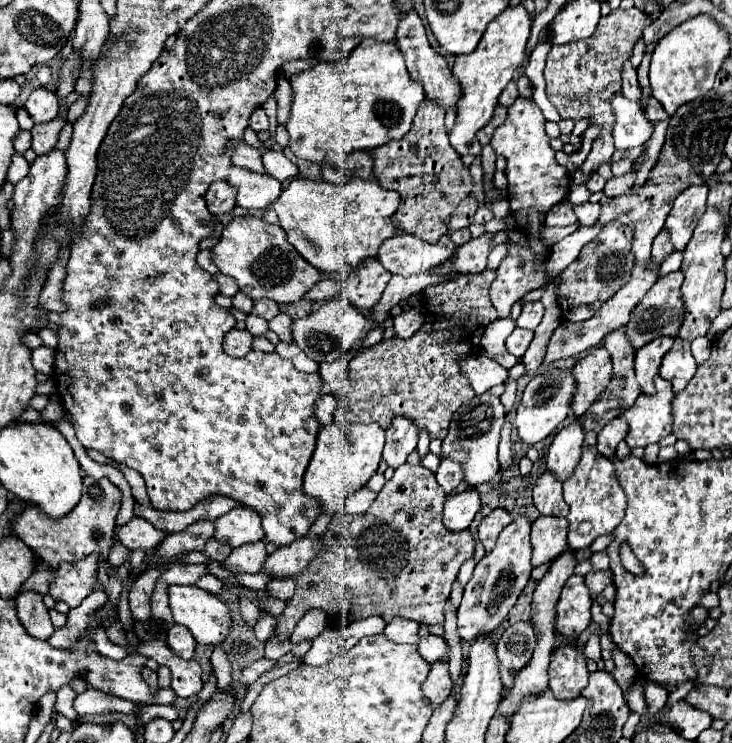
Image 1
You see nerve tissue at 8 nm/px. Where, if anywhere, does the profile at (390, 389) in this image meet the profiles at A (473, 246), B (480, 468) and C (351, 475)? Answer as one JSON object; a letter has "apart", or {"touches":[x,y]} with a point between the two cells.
{"A":{"touches":[468,273]},"B":{"touches":[453,414]},"C":{"touches":[360,422]}}

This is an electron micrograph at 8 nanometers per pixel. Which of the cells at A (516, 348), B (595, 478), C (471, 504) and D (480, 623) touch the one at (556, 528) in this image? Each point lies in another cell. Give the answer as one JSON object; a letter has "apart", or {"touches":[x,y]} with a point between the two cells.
{"A":"apart","B":{"touches":[567,531]},"C":"apart","D":{"touches":[531,545]}}

